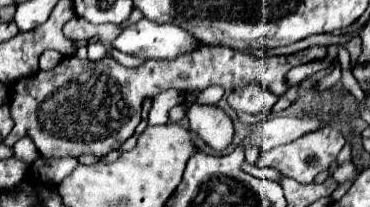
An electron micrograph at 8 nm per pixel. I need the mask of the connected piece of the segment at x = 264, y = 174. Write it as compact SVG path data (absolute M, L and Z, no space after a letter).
M246 161L242 164L242 169L246 173L249 173L259 179L271 179L280 181L283 177L283 175L276 169L260 169L254 165L249 164Z

